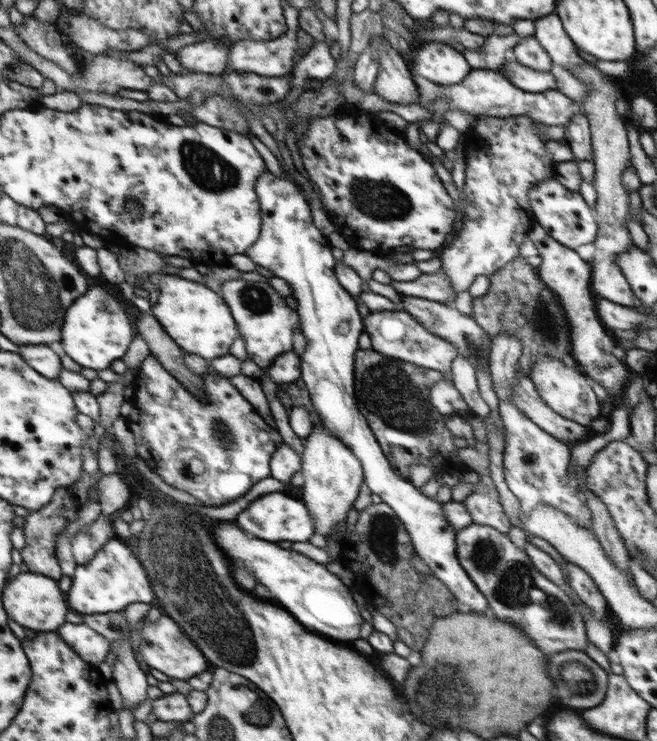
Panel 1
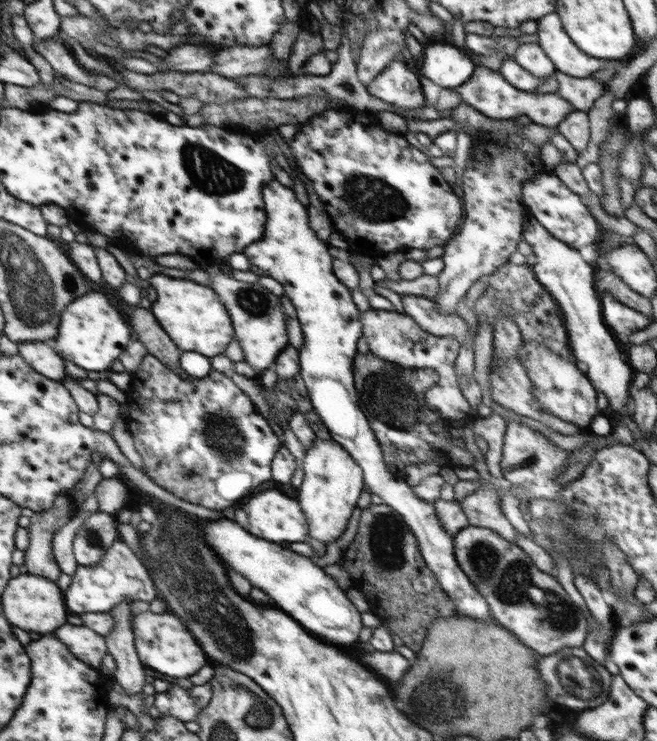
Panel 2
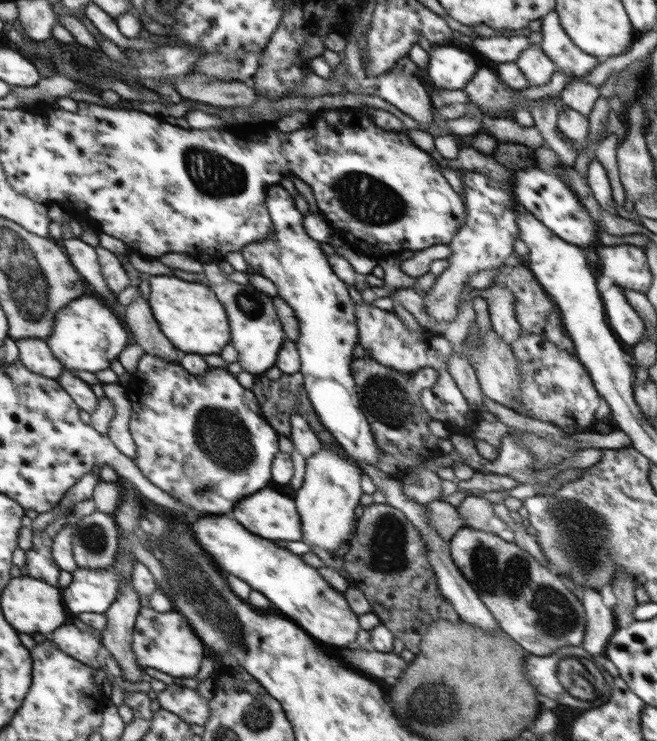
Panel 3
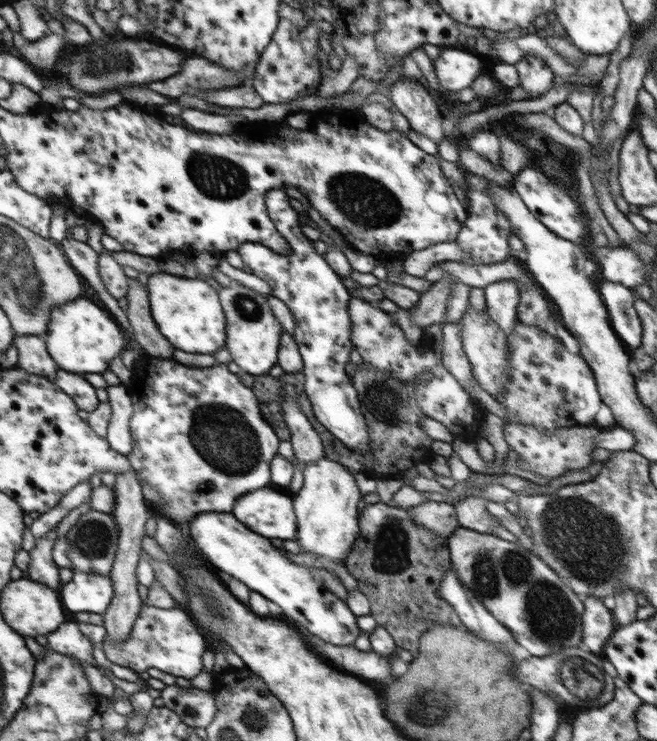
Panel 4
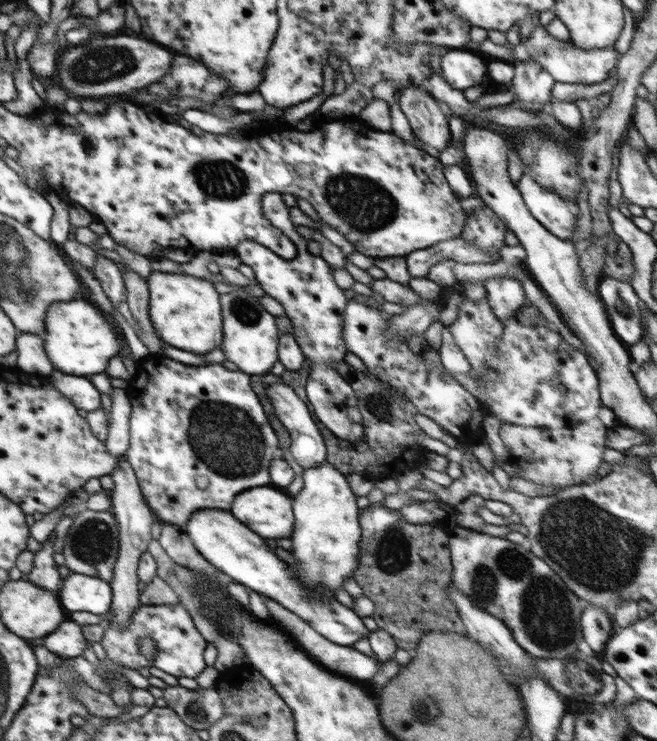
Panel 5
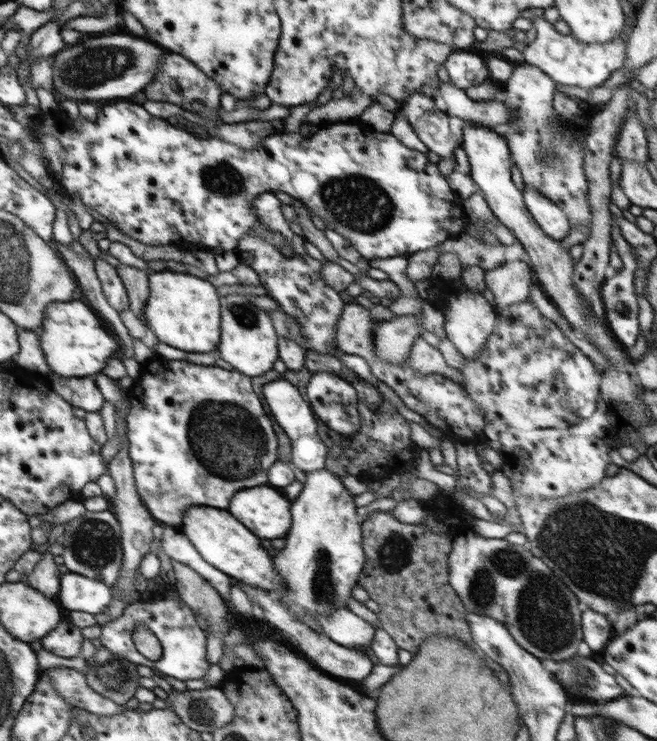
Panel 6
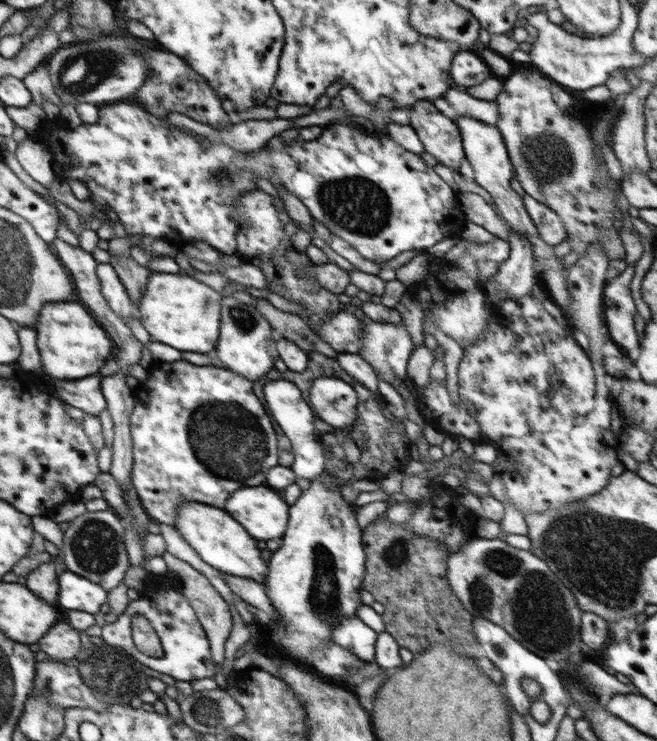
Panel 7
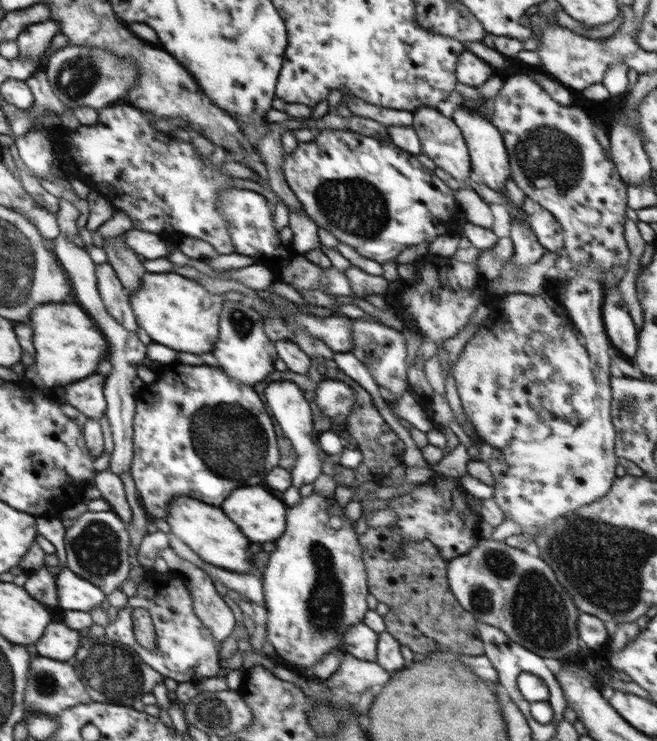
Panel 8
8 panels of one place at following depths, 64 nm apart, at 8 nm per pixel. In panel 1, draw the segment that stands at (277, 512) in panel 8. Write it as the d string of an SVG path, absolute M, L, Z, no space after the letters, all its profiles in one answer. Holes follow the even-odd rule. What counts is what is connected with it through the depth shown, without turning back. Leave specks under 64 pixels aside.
M271 492L256 498L250 506L238 514L236 524L244 528L247 534L254 534L262 540L268 542L278 542L278 540L290 540L290 542L308 542L310 536L314 534L314 524L308 514L308 509L301 499L284 496L280 492Z

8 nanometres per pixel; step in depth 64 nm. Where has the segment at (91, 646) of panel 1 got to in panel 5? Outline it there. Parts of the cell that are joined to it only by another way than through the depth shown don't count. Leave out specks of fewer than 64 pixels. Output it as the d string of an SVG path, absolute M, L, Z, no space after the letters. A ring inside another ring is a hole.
M69 619L53 634L44 637L44 647L62 659L82 657L86 646L88 644L80 632L80 626Z

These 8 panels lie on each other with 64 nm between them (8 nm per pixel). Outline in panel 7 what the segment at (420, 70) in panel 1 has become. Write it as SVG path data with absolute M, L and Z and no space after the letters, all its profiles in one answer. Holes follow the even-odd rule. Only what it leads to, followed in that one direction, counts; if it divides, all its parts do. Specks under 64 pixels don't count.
M464 49L454 55L450 67L451 79L461 87L471 87L480 84L492 76L491 68L485 61L474 56L470 50Z

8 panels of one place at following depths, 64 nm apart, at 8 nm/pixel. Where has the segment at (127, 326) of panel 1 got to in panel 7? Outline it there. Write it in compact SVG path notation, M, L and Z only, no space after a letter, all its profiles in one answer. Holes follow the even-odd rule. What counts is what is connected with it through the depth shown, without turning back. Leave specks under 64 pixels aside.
M64 301L64 304L50 304L46 312L42 312L42 324L36 328L38 334L38 350L42 356L42 370L46 374L46 382L54 379L83 382L85 377L99 372L102 365L113 354L114 343L109 333L104 332L96 318L88 314L88 308L82 304Z

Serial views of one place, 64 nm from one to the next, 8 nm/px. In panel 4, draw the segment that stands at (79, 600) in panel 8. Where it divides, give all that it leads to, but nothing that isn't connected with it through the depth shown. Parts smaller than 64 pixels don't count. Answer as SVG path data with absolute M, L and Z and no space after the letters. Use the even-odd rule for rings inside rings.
M73 570L72 579L59 589L66 608L75 612L93 612L99 615L108 610L113 599L113 580L101 574Z

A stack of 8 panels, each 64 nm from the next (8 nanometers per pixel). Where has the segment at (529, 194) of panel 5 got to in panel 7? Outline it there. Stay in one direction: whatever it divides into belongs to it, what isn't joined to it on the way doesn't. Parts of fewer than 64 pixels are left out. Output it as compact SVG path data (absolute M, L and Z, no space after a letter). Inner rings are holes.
M527 193L523 197L523 203L532 223L537 227L536 231L546 244L555 247L567 238L566 226L552 208Z

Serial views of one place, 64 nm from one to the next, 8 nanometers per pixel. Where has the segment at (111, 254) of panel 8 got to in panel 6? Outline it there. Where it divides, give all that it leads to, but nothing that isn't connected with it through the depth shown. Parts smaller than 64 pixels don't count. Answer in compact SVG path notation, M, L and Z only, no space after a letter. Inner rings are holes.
M123 263L118 264L116 268L119 277L126 288L130 310L132 310L140 320L143 320L142 308L145 307L146 300L148 300L150 271L138 269Z

